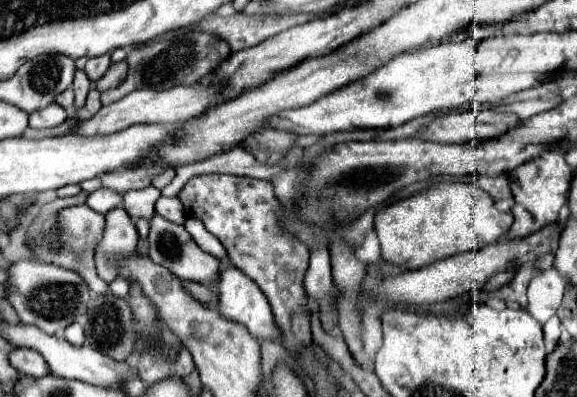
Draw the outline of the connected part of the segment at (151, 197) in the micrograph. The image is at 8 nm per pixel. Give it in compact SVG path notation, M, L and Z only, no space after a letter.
M148 186L144 190L128 190L122 194L122 208L136 220L146 218L150 220L154 214L154 204L160 198L160 190Z

